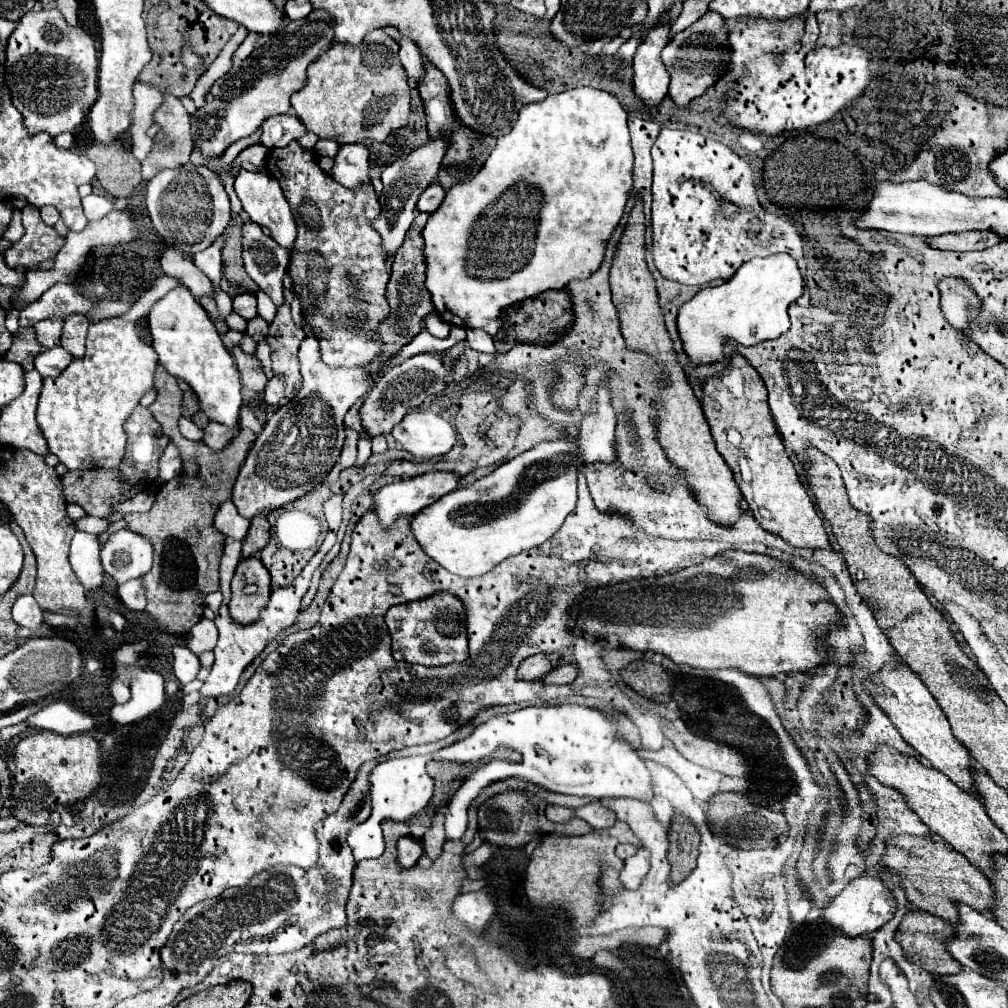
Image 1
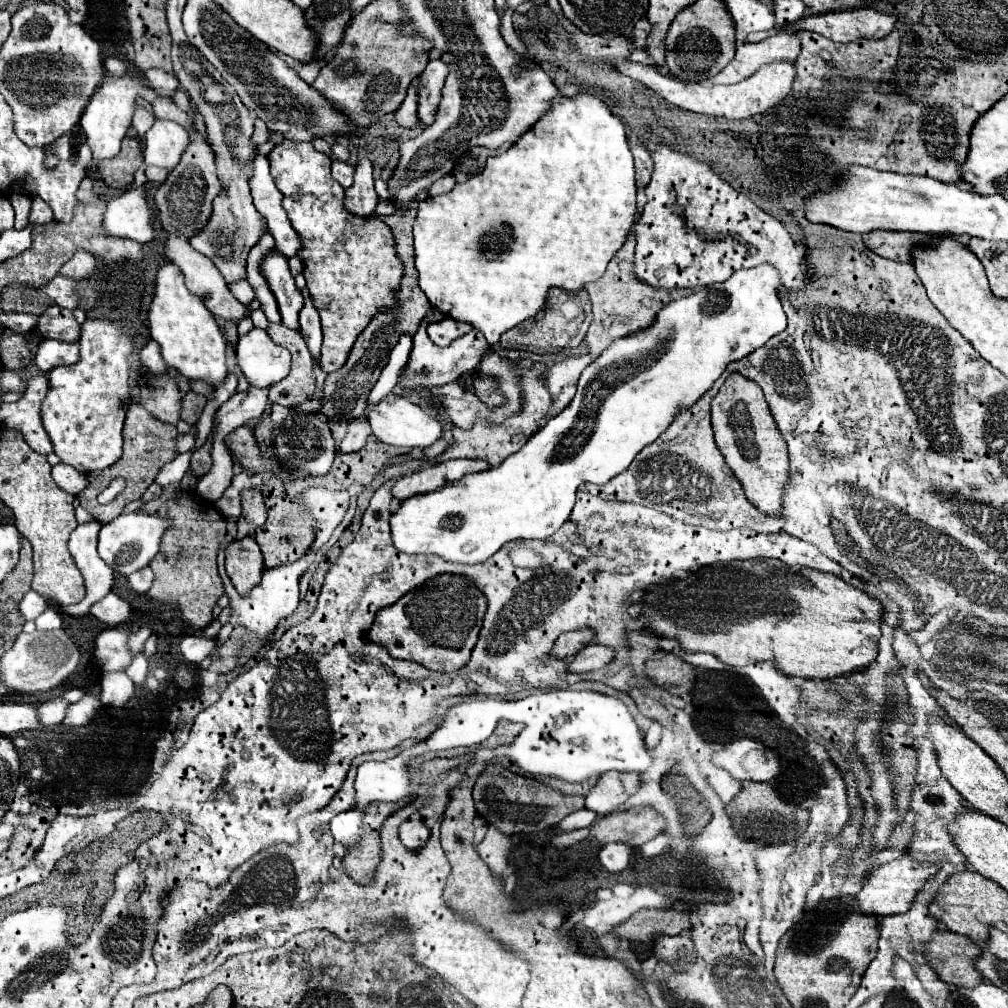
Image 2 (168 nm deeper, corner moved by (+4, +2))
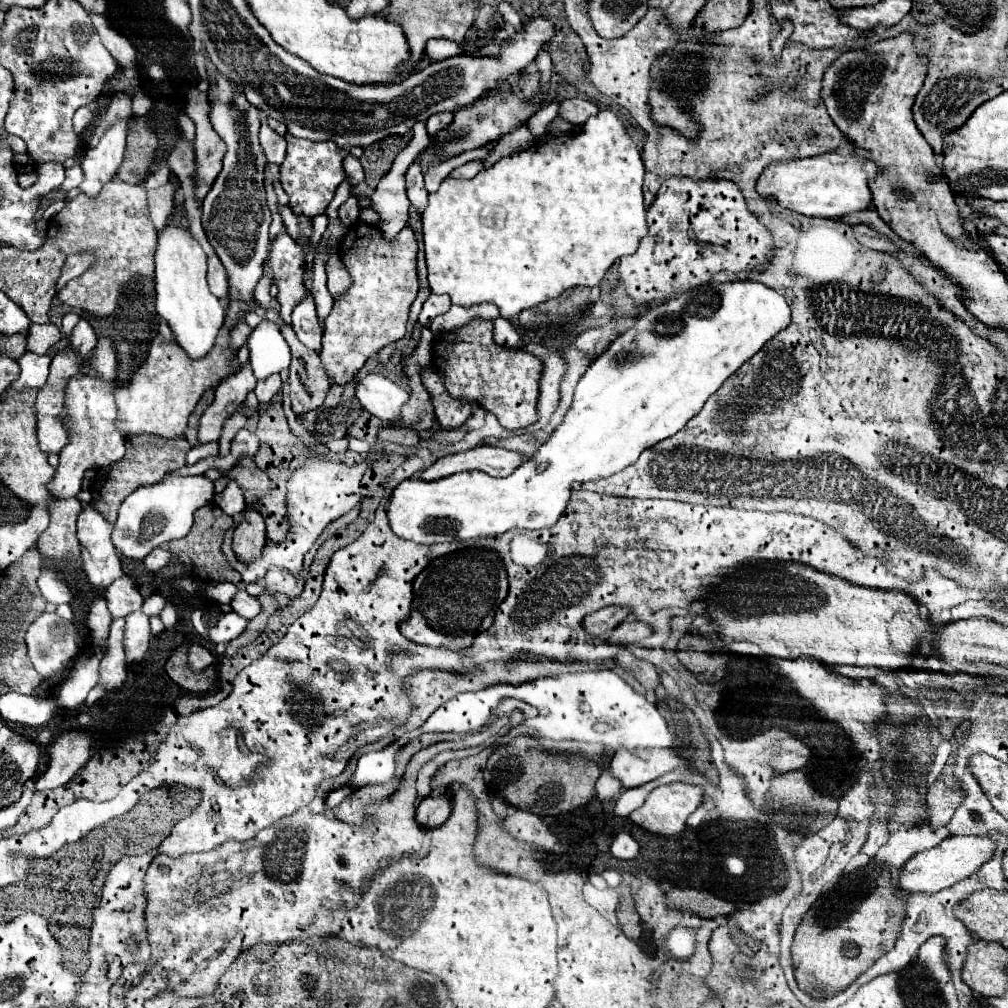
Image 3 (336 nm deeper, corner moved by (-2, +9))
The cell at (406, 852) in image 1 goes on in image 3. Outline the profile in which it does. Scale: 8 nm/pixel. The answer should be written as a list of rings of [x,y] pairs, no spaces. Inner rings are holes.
[[[445,795],[427,797],[419,803],[417,813],[415,813],[415,821],[421,827],[433,829],[433,827],[443,825],[447,821],[449,813],[451,813],[451,799],[447,799]]]

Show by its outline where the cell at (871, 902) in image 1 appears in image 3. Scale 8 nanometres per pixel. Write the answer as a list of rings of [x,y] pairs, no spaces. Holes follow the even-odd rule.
[[[947,837],[939,845],[917,853],[911,857],[903,869],[899,871],[899,889],[905,893],[937,893],[959,879],[965,879],[967,875],[975,873],[995,851],[995,843],[989,839],[979,839],[979,837]]]

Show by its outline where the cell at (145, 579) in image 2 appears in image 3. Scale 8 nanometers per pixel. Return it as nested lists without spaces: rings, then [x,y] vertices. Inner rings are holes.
[[[163,547],[153,549],[153,551],[143,559],[143,563],[145,563],[145,567],[147,567],[149,571],[159,571],[159,569],[163,569],[163,567],[167,565],[167,561],[169,561],[169,555],[167,555],[167,551],[165,551]]]

